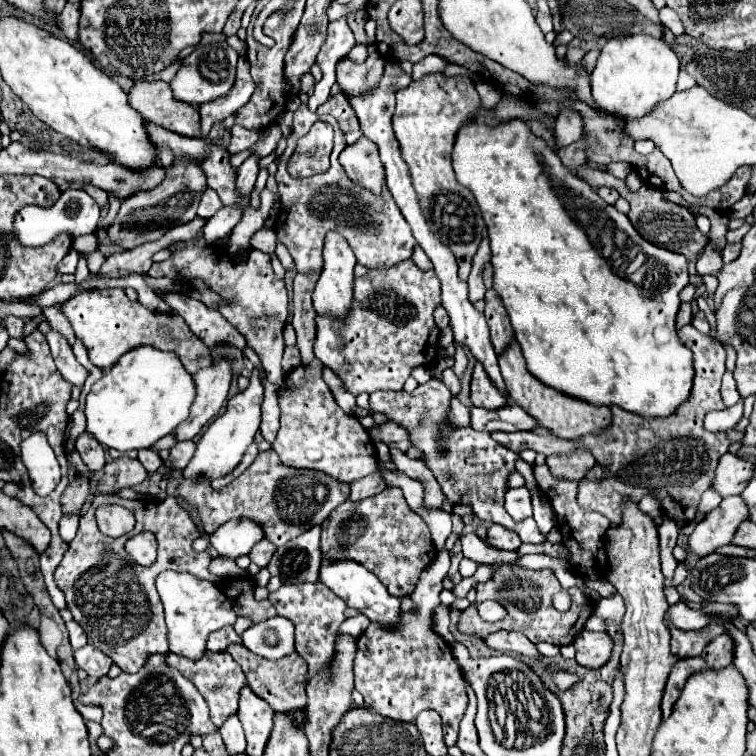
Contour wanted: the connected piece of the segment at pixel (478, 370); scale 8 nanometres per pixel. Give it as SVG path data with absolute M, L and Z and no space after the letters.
M476 364L474 374L472 374L472 404L486 408L486 410L498 410L508 406L508 396L504 396L494 382L490 380L490 376L486 376L486 370L482 368L482 364Z

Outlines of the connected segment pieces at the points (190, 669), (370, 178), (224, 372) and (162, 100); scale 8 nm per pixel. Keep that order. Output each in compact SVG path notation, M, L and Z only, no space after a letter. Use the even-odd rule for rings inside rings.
M206 652L204 658L200 658L196 662L188 660L188 658L182 658L182 656L176 656L176 654L168 654L166 662L168 662L168 666L180 670L182 676L186 676L200 690L200 694L208 702L210 716L212 716L212 720L218 728L226 722L228 716L238 712L238 696L240 696L240 690L246 686L246 676L228 652L220 652L220 654Z
M362 136L356 144L346 146L340 154L340 164L346 170L348 178L354 180L354 184L376 192L376 196L384 188L384 164L378 156L378 146Z
M230 360L214 362L212 366L192 374L192 378L196 386L196 398L190 406L190 416L172 432L178 442L194 440L202 426L208 424L222 408L232 382Z
M136 82L128 94L130 106L142 114L146 122L154 122L170 132L200 138L200 116L190 104L184 104L172 96L166 82Z

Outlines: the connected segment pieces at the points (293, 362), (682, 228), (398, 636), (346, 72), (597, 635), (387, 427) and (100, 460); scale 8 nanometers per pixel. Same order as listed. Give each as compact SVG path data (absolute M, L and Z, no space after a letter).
M294 344L294 346L288 346L286 350L284 350L284 358L282 358L282 368L284 368L284 372L290 372L294 366L298 366L300 364L300 352L298 352L298 346Z
M586 164L576 170L576 175L590 184L594 190L602 186L616 188L618 194L620 194L622 198L626 198L628 204L630 204L630 214L628 214L630 222L632 222L634 228L640 232L640 236L646 238L648 242L652 242L652 244L656 244L656 246L662 246L662 248L666 248L666 250L674 250L674 252L686 256L688 260L698 258L698 254L700 254L700 252L704 250L704 246L708 244L708 234L702 234L702 232L698 230L696 220L694 220L694 214L690 214L690 212L688 212L686 208L682 208L682 206L676 206L676 204L666 202L666 200L660 196L660 190L658 190L658 188L650 188L650 184L642 184L640 190L632 192L632 190L626 188L624 180L614 178L614 176L608 174L608 172L592 170L592 168L588 168Z
M438 552L434 562L420 574L412 600L418 604L418 612L406 612L402 616L400 630L382 630L370 624L358 638L358 652L354 658L354 686L364 696L368 708L378 714L398 720L414 722L418 712L434 710L442 718L442 730L448 746L458 740L458 724L468 706L466 684L462 672L450 652L450 646L432 628L432 610L440 604L442 580L450 568L450 554Z
M372 52L364 64L356 64L346 56L338 62L336 82L340 84L342 92L360 96L366 94L370 88L374 88L374 84L378 84L382 72L384 72L384 60L382 56L378 56L378 52Z
M584 630L576 640L576 662L584 668L602 668L610 660L614 642L606 632Z
M386 422L382 426L376 426L372 430L372 438L382 438L390 448L400 448L404 452L412 446L410 432L406 432L406 428L402 428L400 424L394 424L394 422Z
M82 434L78 440L76 440L76 450L82 458L82 462L88 466L88 470L96 472L100 470L104 464L106 464L106 454L104 454L104 448L94 440L94 436L90 434Z

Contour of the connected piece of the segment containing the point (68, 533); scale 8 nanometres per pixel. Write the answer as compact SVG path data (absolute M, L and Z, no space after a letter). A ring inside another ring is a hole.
M78 514L74 516L62 516L60 520L60 536L64 538L64 542L70 542L76 536L76 528L78 528Z

